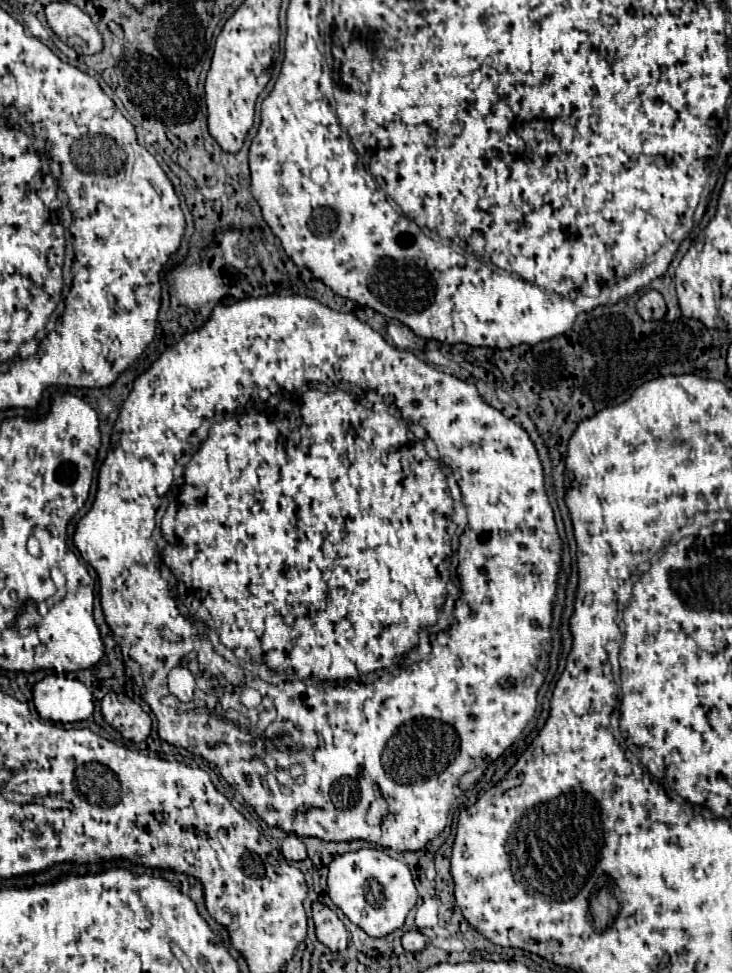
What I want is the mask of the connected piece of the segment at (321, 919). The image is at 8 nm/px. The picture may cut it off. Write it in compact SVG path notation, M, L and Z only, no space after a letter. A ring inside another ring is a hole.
M322 901L312 903L312 921L316 927L316 937L330 951L342 951L348 945L348 931L338 915Z

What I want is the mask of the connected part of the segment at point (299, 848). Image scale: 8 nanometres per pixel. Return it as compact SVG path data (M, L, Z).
M288 835L284 841L282 841L282 855L288 859L288 861L302 861L306 859L306 847L304 843L300 841L298 835Z

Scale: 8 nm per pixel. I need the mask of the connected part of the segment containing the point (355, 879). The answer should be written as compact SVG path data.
M360 849L354 853L344 853L340 857L336 857L330 863L330 873L328 873L328 895L332 899L332 903L342 909L342 913L354 923L358 925L362 931L366 931L370 937L384 937L390 935L392 931L400 929L404 925L404 919L408 915L408 911L414 907L416 903L416 887L410 875L410 869L392 859L390 855L386 855L384 851L378 849Z

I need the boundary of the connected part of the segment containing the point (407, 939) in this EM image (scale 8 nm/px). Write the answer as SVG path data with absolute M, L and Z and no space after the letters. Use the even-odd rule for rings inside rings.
M406 931L402 937L402 947L406 947L406 951L420 951L424 949L426 939L420 931Z

